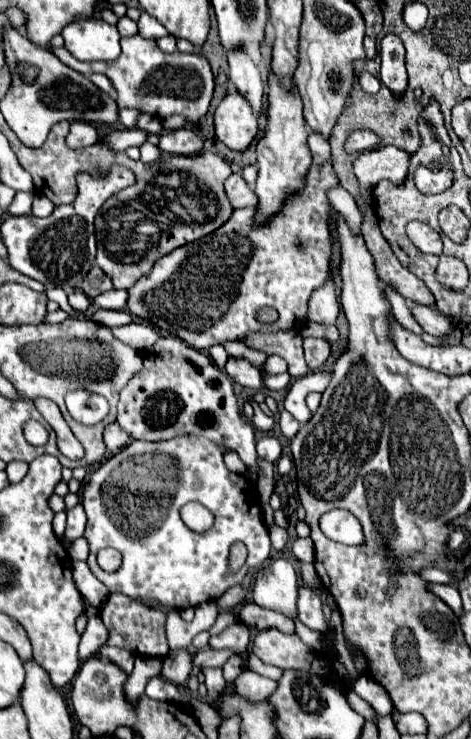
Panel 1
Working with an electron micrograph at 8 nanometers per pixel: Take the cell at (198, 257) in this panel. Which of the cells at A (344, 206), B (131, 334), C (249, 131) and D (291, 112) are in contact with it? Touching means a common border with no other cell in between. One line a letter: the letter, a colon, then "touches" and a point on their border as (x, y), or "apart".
A: touches (327, 195)
B: touches (150, 325)
C: apart
D: touches (288, 192)

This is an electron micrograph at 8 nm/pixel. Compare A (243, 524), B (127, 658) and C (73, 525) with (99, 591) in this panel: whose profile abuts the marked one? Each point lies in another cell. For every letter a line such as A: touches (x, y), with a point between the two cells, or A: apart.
A: touches (97, 577)
B: apart
C: apart

